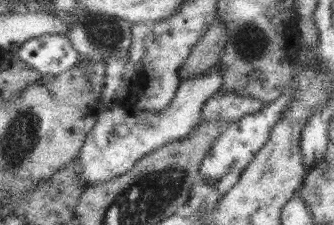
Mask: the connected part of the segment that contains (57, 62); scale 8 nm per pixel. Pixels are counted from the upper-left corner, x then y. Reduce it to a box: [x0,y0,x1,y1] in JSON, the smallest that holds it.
[16,33,80,77]

